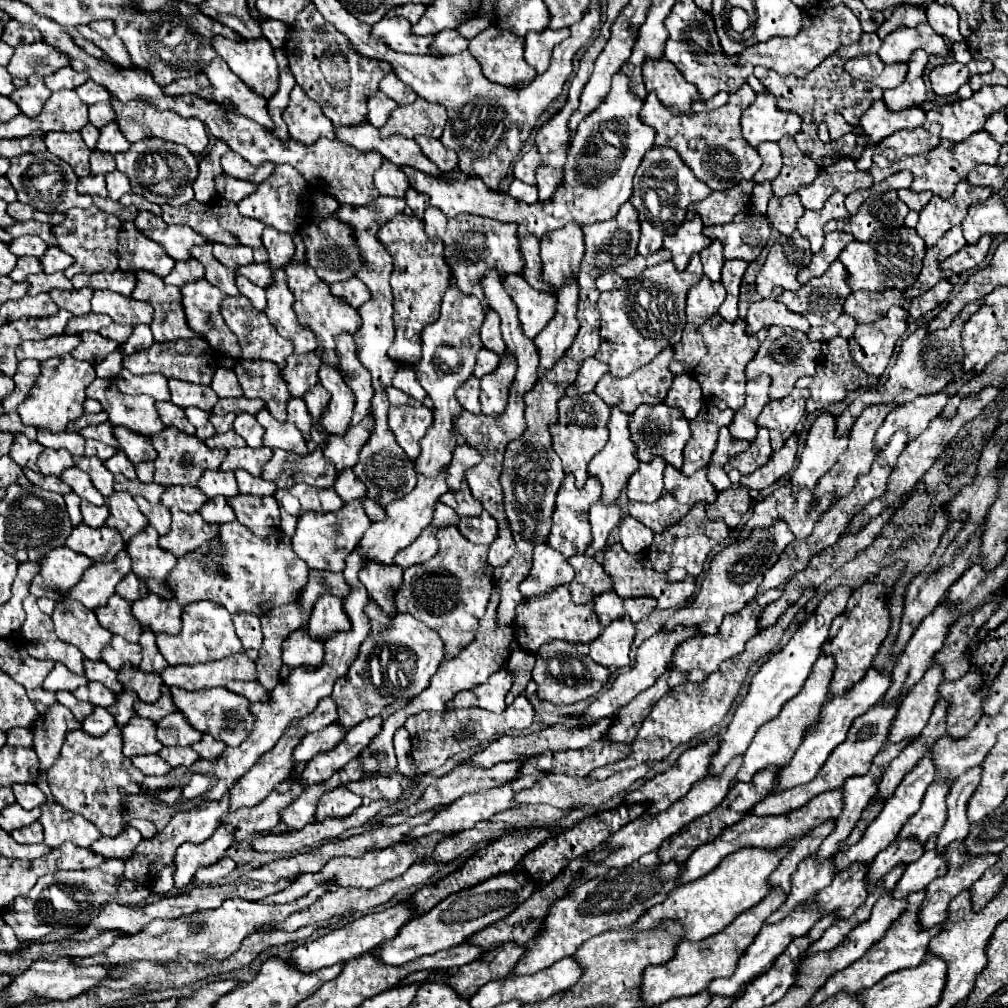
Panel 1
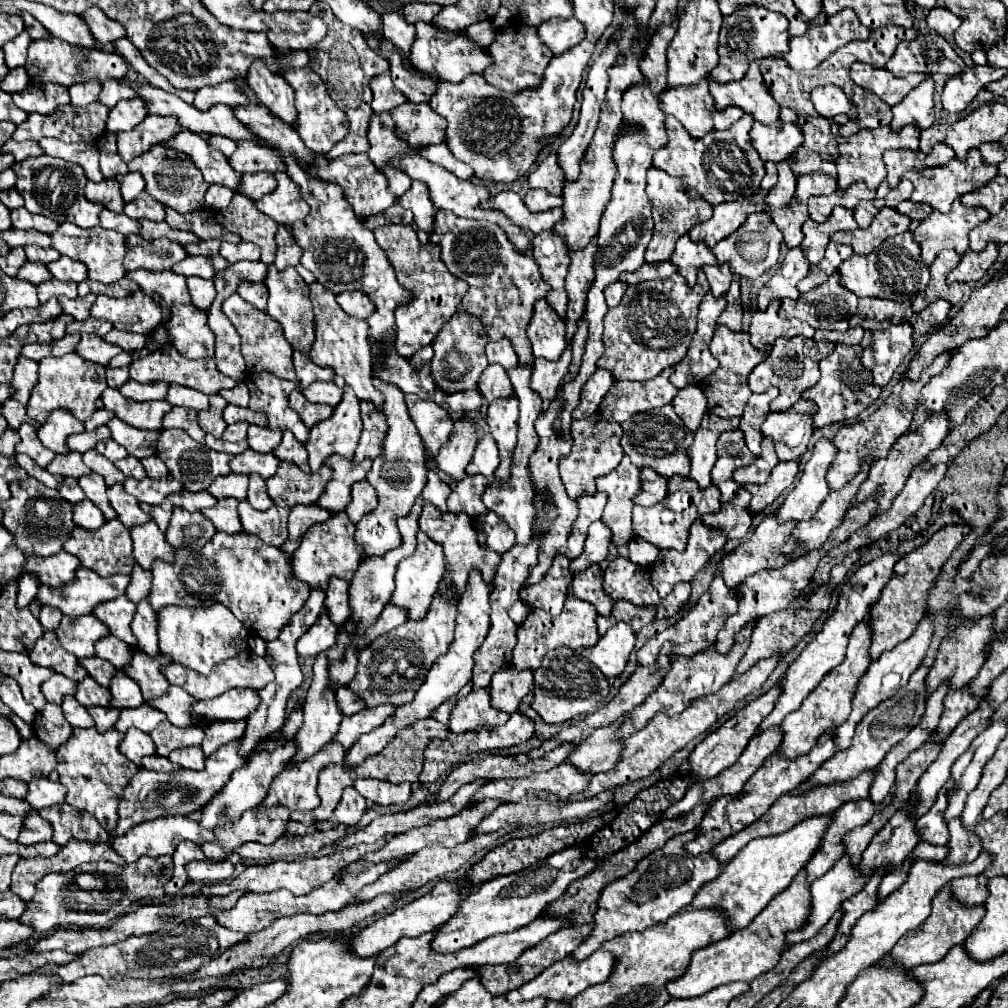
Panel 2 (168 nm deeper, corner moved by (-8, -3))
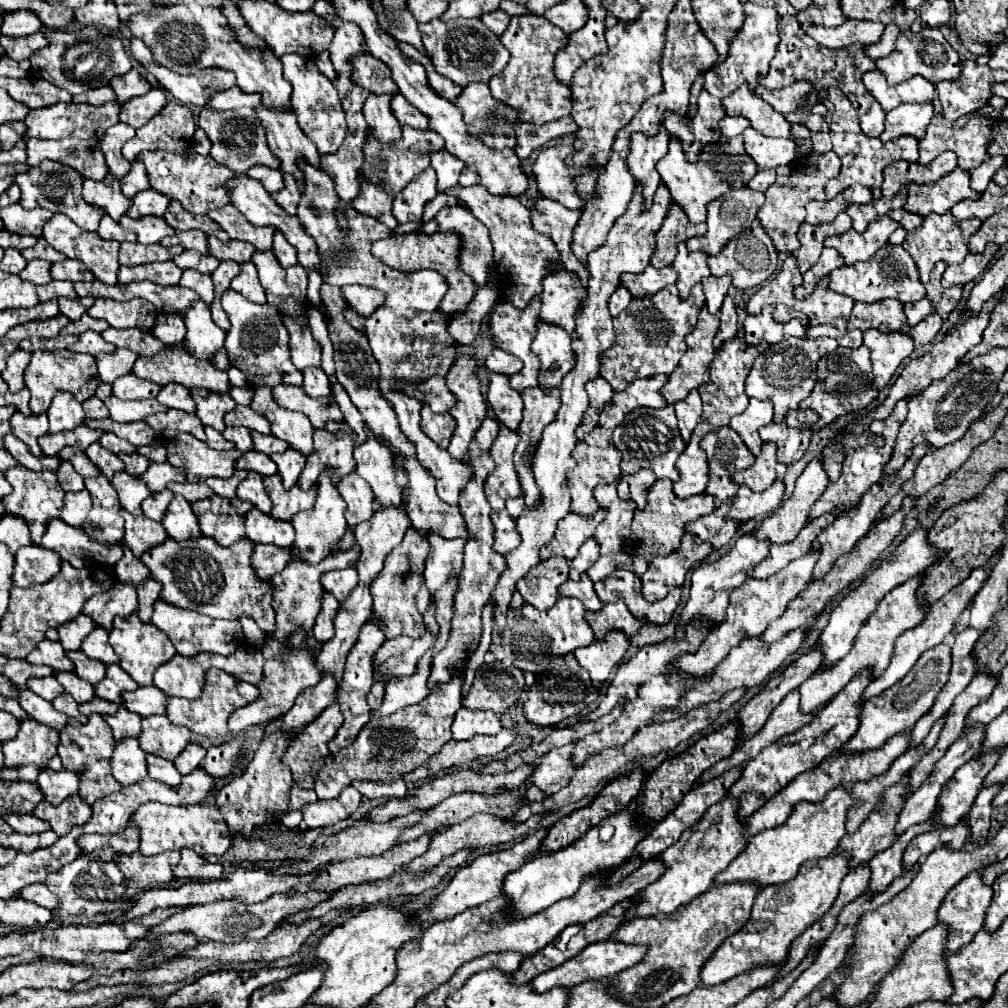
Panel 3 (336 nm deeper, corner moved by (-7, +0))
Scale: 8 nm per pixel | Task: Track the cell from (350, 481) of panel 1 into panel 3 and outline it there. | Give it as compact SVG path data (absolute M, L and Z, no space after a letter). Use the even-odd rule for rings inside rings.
M356 472L348 474L340 480L338 492L342 500L348 504L344 516L348 520L348 528L354 528L360 522L366 522L372 518L372 488L368 488L368 482L360 478Z

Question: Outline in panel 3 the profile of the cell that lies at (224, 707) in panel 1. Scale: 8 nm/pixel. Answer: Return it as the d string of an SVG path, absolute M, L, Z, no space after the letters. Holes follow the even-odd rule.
M148 686L148 688L138 688L134 692L124 692L122 706L140 716L154 716L154 714L164 714L164 698L168 698L164 696L164 692Z

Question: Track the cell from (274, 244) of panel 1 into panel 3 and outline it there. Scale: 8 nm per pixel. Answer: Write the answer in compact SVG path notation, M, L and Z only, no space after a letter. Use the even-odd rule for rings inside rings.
M280 232L274 234L274 248L272 250L284 268L296 264L296 248L292 248L292 244L288 244L284 240L284 236L280 236Z

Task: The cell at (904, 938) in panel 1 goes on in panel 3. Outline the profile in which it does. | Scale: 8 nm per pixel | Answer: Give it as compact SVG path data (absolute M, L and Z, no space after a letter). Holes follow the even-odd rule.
M982 872L968 874L944 898L938 918L950 926L948 950L960 950L972 942L974 934L984 926L984 916L992 900L992 886L982 882Z

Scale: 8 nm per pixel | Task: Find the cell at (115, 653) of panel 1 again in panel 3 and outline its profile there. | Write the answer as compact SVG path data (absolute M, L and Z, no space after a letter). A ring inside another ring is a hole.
M96 626L82 642L82 648L80 648L86 656L94 658L94 660L100 660L102 664L118 664L116 660L116 652L112 652L112 646L108 644L108 632L100 626Z

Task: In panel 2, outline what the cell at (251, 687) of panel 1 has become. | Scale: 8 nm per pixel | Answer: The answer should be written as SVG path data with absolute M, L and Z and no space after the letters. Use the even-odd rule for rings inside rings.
M229 689L213 699L195 703L195 713L203 715L207 719L217 721L241 721L249 719L251 713L255 713L259 707L259 695L257 691L249 689Z

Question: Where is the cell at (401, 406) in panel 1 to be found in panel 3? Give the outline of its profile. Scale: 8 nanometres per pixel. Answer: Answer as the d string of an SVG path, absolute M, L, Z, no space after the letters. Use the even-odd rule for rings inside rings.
M422 408L420 410L422 420L420 420L420 428L422 432L432 438L440 448L448 448L448 442L452 438L456 420L452 420L452 416L448 412L444 414L434 414L430 408Z

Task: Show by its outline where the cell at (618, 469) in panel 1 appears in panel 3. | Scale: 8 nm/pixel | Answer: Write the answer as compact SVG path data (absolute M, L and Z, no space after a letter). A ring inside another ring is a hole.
M602 484L600 488L596 488L594 500L598 502L600 508L606 510L606 520L598 526L598 530L594 534L594 540L600 546L600 558L592 564L592 568L588 568L586 574L588 574L588 578L592 582L598 582L598 580L604 580L608 574L612 574L620 564L628 562L626 558L632 552L632 542L630 542L632 530L630 530L630 524L632 524L632 514L636 510L636 504L632 504L630 500L620 500L616 496L616 484Z

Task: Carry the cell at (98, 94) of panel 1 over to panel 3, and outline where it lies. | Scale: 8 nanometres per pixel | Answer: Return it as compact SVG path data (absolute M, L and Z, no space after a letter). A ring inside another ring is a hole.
M132 68L132 72L124 74L124 76L116 76L110 80L110 86L112 90L116 92L118 96L118 102L126 102L130 98L136 98L136 96L144 96L146 92L152 90L152 84L146 80L146 76Z

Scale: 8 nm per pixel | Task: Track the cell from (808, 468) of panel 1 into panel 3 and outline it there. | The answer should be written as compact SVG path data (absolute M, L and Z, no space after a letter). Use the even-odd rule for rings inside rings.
M820 456L814 458L806 470L800 474L800 478L796 480L796 488L792 492L792 496L780 504L780 508L776 512L772 512L772 516L768 516L756 530L754 530L754 536L758 540L770 540L772 544L786 544L786 542L792 542L798 532L808 524L808 510L810 506L822 496L822 492L826 490L828 486L828 474L824 472L824 468L820 468Z

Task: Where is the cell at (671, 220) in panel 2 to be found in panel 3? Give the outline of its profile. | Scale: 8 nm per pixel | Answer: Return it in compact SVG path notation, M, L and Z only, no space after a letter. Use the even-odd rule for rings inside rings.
M672 204L660 232L656 234L656 252L652 256L654 268L666 268L674 262L676 256L676 244L686 242L692 236L702 236L706 232L706 224L692 226L688 224L688 218L684 216L682 208L678 204Z

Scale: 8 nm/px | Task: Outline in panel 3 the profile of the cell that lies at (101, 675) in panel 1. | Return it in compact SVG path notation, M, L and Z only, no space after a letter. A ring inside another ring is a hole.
M80 650L78 652L66 652L66 656L74 662L74 666L76 666L74 672L82 680L86 680L90 684L98 684L104 678L104 666L98 660L84 656L84 652L80 652Z

